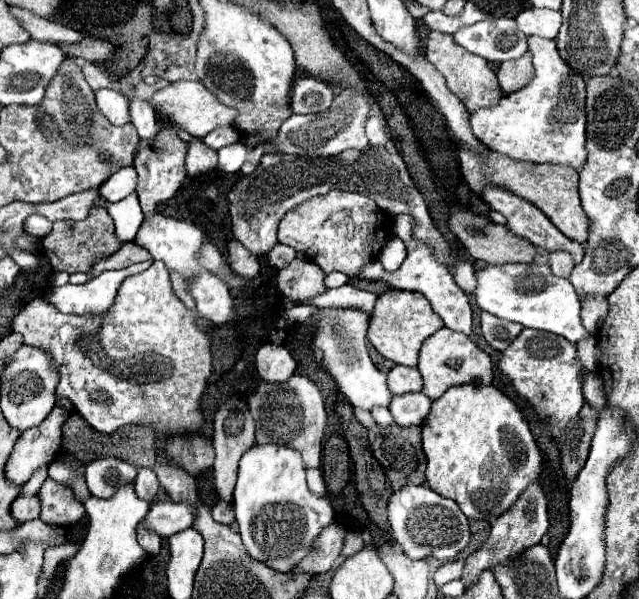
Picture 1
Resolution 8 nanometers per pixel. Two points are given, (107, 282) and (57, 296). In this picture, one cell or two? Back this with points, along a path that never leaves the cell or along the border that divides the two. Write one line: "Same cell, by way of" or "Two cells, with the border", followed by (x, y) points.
Same cell, by way of (85, 299)

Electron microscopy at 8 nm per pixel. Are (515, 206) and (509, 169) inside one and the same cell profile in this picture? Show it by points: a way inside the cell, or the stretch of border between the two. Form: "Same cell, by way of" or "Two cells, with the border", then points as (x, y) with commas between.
Two cells, with the border (481, 195), (487, 184), (506, 187), (508, 191), (512, 191), (512, 193), (537, 205), (538, 209), (541, 209), (564, 235), (584, 245)

